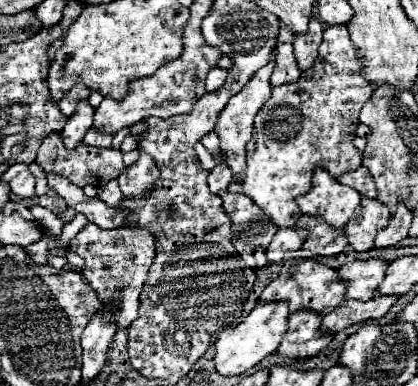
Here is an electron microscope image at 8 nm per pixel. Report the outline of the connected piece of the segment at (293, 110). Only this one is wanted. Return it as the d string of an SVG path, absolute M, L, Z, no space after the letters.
M328 26L324 30L324 40L318 52L320 54L314 60L312 68L308 68L298 82L290 86L272 88L272 96L254 118L254 134L246 148L248 168L242 174L238 174L238 178L234 178L228 186L238 194L250 196L266 214L270 214L272 222L280 228L292 228L296 224L300 216L296 196L310 192L312 174L316 168L326 170L332 178L340 178L342 174L360 168L362 164L362 152L352 144L352 140L356 138L356 128L360 124L360 108L370 100L374 88L362 78L362 64L358 62L358 54L354 50L354 44L350 42L346 26Z

